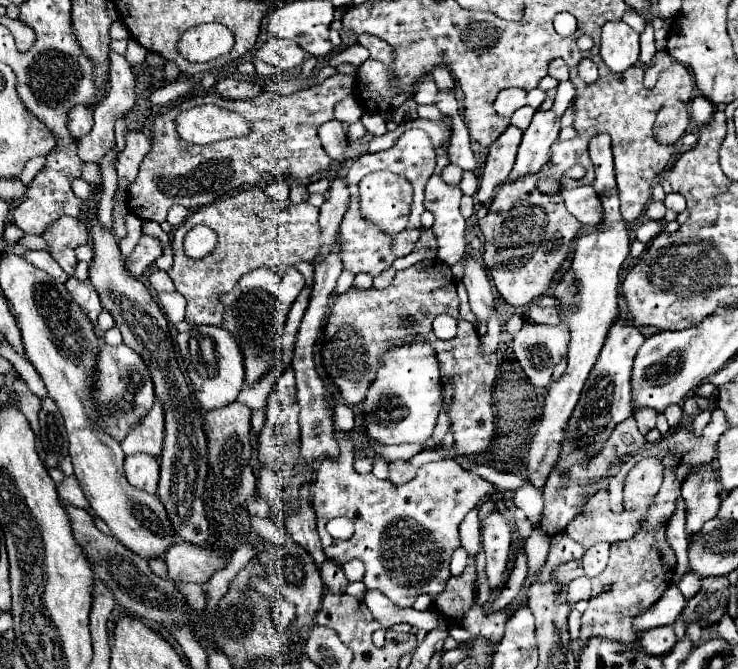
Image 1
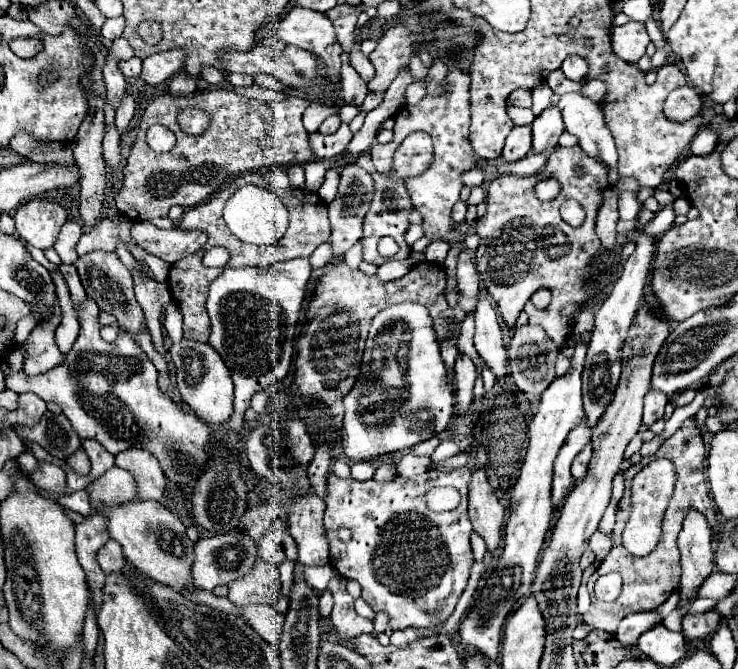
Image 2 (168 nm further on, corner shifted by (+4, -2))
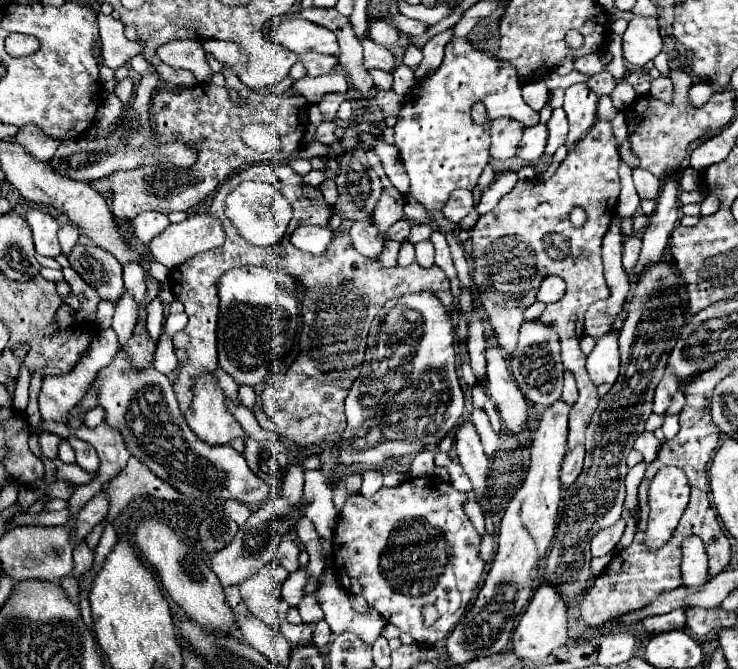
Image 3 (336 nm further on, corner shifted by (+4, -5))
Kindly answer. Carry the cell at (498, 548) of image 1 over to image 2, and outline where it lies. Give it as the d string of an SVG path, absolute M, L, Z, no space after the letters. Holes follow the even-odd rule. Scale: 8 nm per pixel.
M474 471L470 481L470 505L468 505L470 521L474 531L482 535L486 541L488 553L496 553L504 527L504 507L498 503L488 479L482 471Z

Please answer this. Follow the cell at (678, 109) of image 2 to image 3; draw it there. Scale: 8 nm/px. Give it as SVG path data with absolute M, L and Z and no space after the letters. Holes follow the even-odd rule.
M699 82L692 86L688 98L690 98L690 102L692 102L694 106L702 106L704 102L708 102L708 98L714 94L714 91L714 86L711 86L707 82Z

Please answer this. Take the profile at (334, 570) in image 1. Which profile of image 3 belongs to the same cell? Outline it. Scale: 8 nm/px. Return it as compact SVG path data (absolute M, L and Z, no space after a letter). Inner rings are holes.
M322 620L322 622L316 624L314 636L312 636L312 644L314 644L316 648L322 648L322 646L326 646L326 644L330 642L330 636L332 636L330 626L326 626L326 620Z

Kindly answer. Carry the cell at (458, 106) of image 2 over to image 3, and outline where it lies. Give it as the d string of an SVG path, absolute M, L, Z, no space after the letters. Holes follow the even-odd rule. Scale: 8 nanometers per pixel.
M452 38L446 44L442 66L412 88L394 126L396 148L412 184L410 196L424 208L442 210L452 190L474 190L488 164L488 124L504 116L524 126L534 126L540 118L520 94L516 68L492 54L472 48L468 38ZM476 100L488 108L488 122L484 126L470 120L470 108Z

